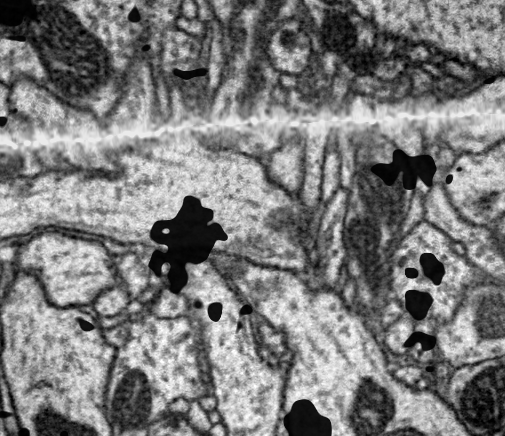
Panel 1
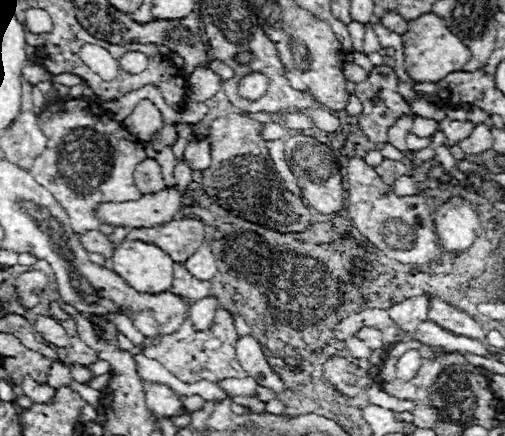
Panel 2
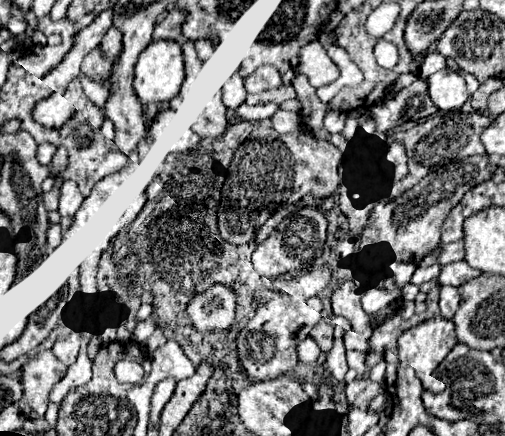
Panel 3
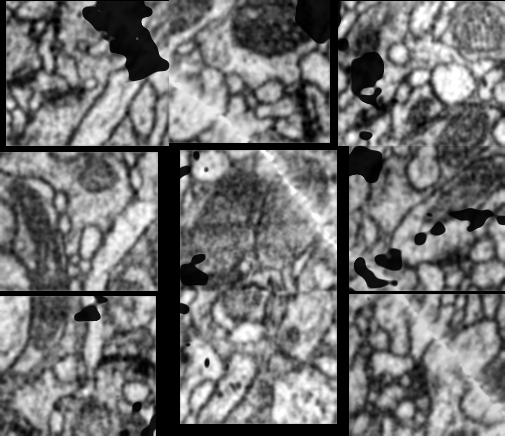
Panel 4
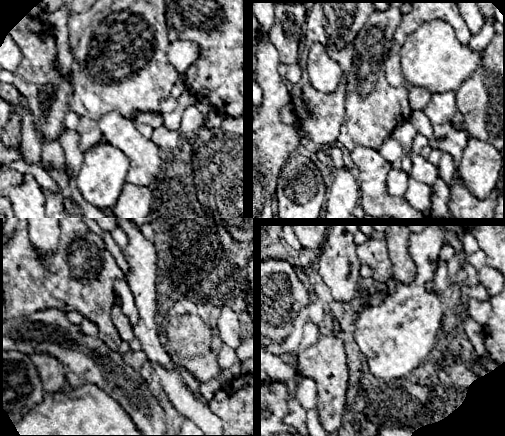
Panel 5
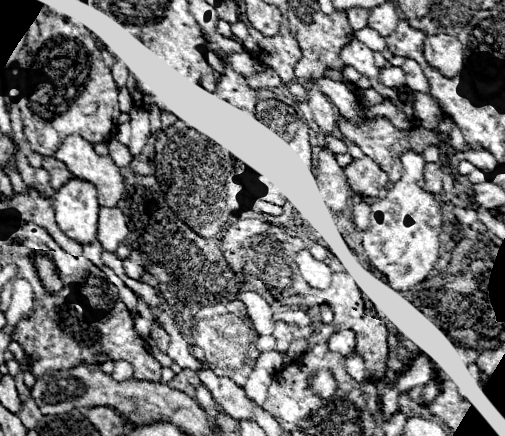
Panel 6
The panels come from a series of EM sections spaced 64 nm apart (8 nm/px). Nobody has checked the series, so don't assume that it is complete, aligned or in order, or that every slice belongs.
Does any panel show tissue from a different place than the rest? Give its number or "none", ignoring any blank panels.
1

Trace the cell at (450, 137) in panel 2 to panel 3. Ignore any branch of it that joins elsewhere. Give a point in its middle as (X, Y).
(361, 392)

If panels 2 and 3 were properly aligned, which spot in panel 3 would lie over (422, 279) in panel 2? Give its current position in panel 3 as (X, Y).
(212, 373)

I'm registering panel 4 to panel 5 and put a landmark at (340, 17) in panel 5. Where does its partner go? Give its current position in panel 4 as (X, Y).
(461, 139)

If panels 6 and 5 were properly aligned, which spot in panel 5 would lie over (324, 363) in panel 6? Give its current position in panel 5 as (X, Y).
(282, 398)

